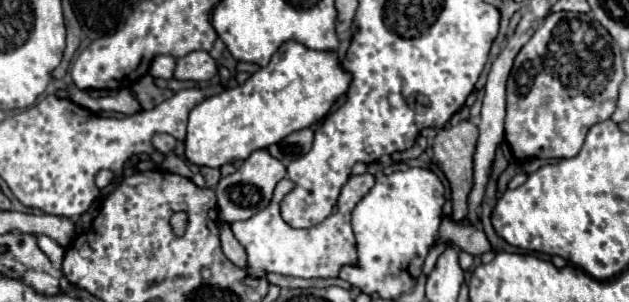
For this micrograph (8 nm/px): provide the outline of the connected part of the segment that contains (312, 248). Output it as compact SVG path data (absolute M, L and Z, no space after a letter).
M371 173L351 175L341 189L341 203L337 205L335 213L331 213L323 223L311 229L293 229L279 215L279 203L293 189L293 183L287 177L281 179L275 187L271 203L263 211L259 211L247 221L233 223L233 233L247 251L247 275L253 279L261 279L267 273L281 273L303 279L337 277L343 265L357 261L357 243L351 229L351 211L361 199L361 195L365 195L373 187L373 183L375 177Z

